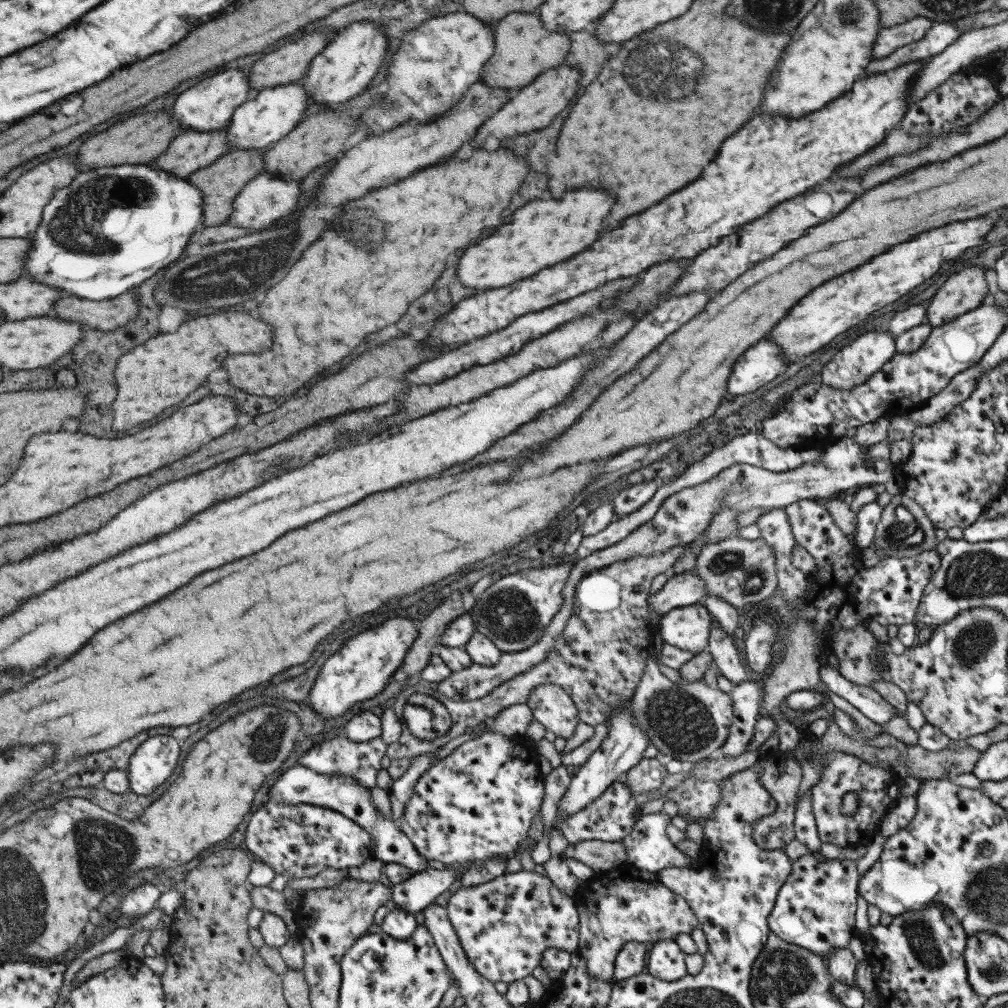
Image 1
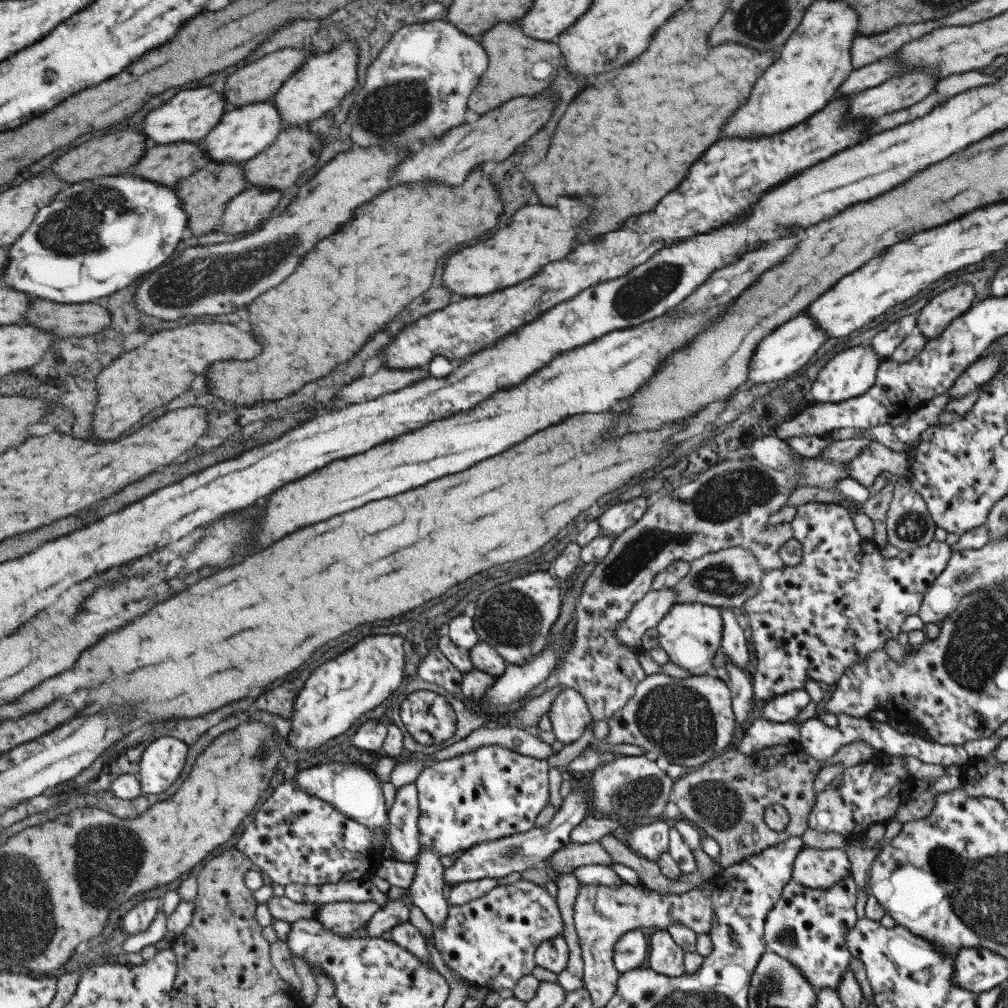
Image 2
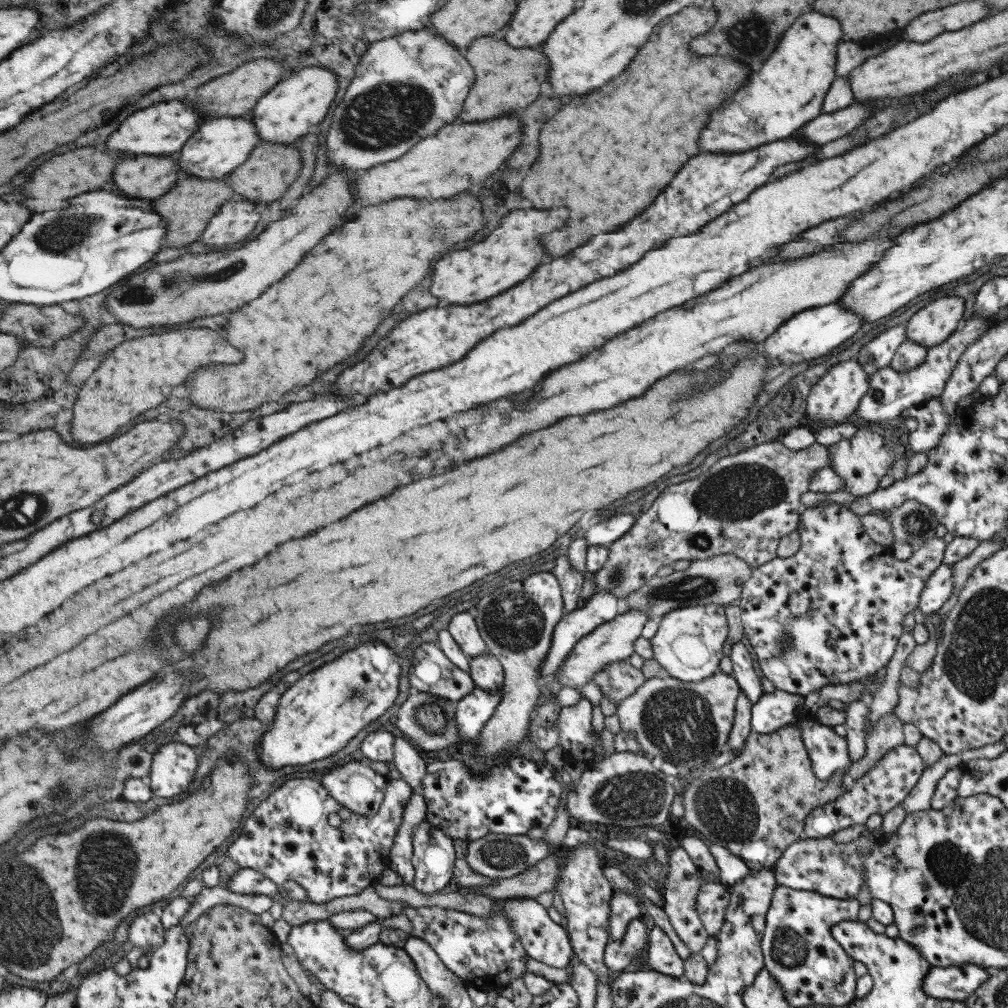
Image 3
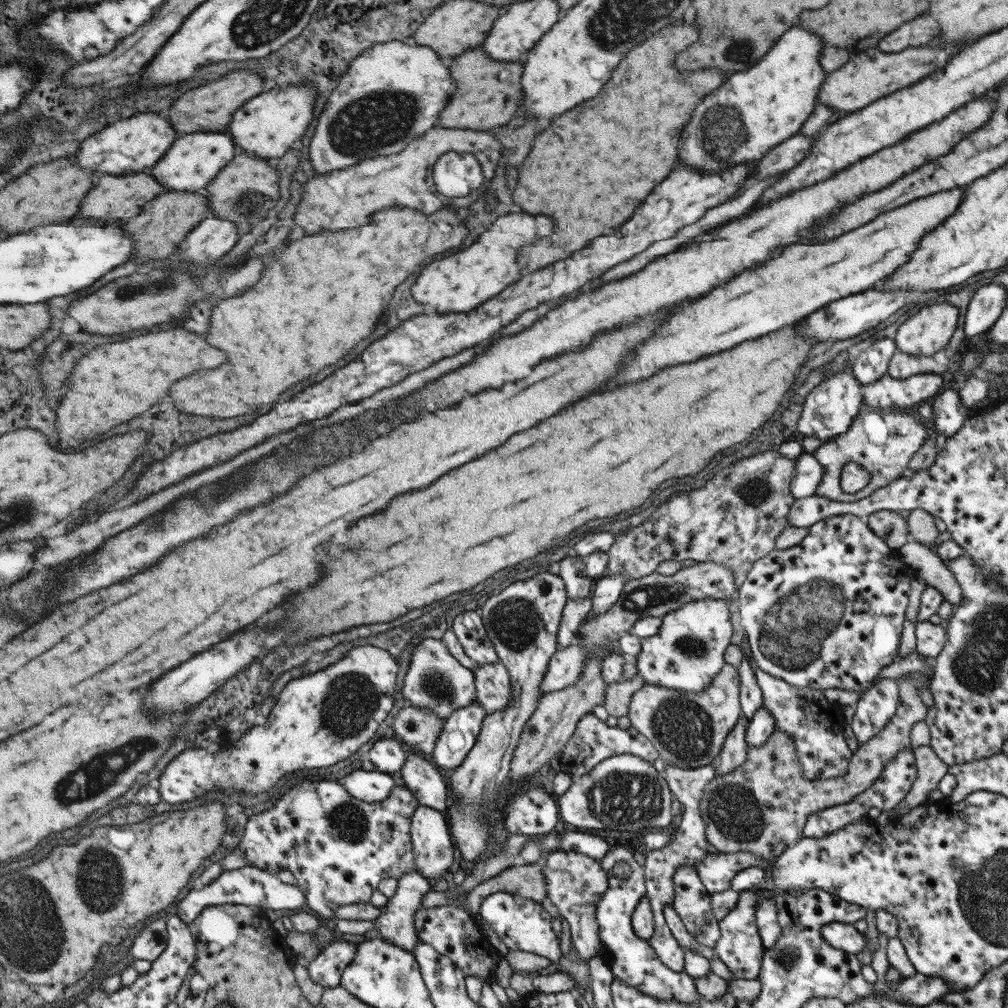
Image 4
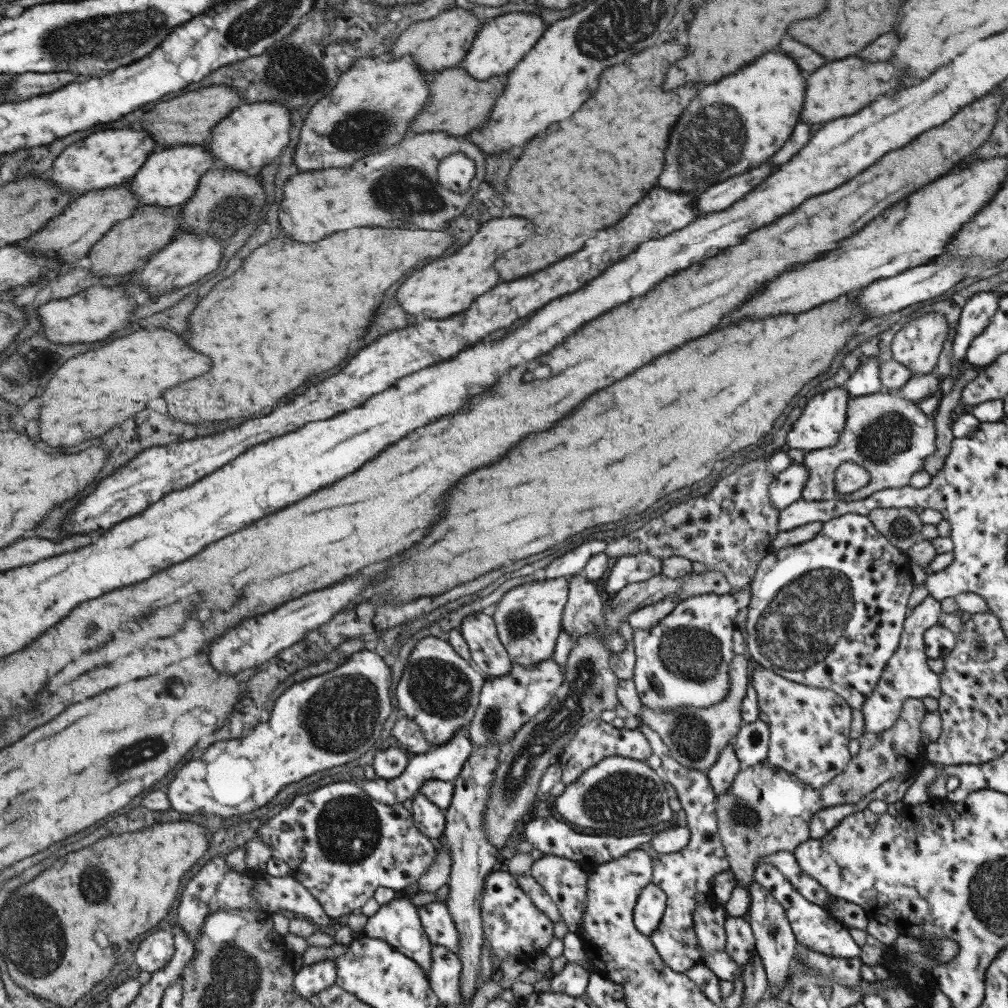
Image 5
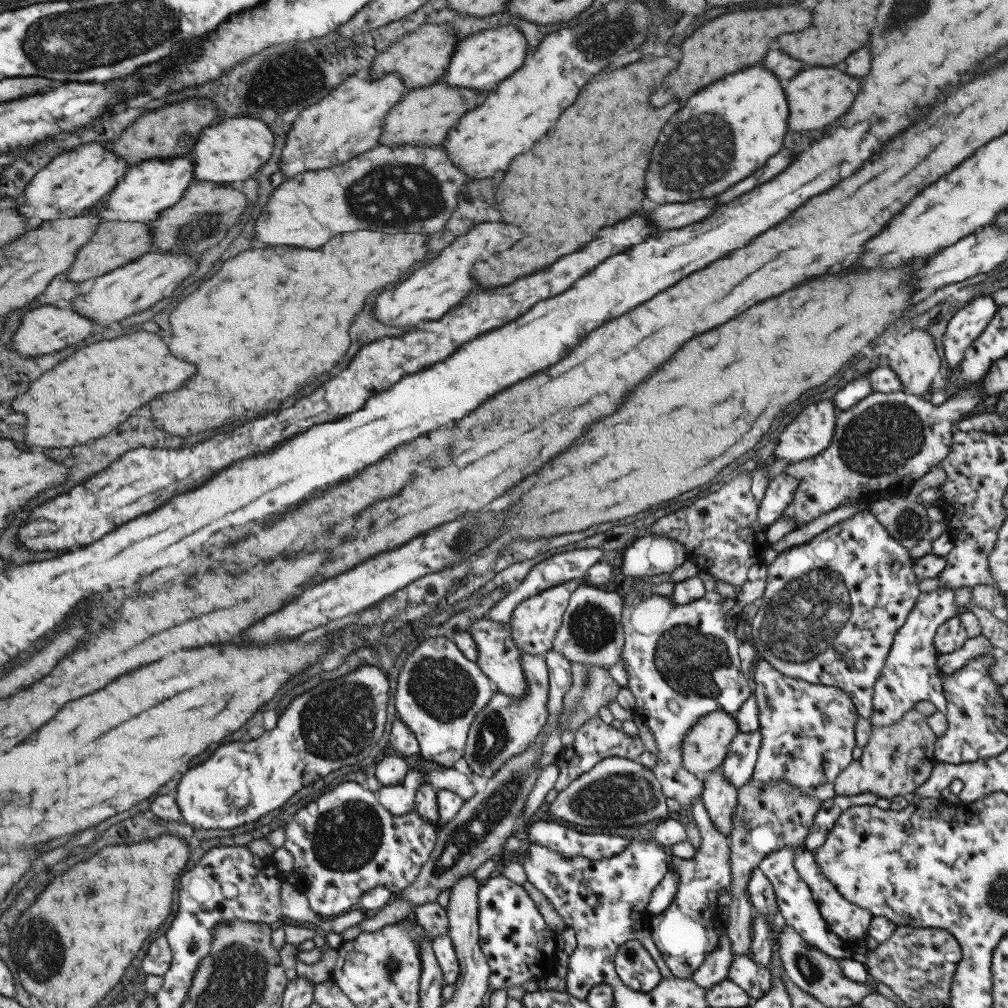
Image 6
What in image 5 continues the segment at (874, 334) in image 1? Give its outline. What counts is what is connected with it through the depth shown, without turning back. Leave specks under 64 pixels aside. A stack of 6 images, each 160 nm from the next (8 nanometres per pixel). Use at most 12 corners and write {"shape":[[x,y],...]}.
{"shape":[[815,394],[786,434],[784,448],[833,446],[850,394]]}

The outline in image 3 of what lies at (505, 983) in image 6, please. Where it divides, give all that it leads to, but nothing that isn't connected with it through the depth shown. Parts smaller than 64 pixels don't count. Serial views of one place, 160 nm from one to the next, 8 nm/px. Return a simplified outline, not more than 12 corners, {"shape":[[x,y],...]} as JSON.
{"shape":[[495,899],[527,956],[569,965],[566,930],[534,899]]}

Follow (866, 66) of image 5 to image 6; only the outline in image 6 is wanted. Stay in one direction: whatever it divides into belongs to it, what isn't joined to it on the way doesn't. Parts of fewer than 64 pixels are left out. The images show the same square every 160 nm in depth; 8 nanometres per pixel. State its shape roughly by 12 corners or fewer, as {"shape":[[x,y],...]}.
{"shape":[[804,68],[783,84],[789,130],[835,124],[861,80]]}

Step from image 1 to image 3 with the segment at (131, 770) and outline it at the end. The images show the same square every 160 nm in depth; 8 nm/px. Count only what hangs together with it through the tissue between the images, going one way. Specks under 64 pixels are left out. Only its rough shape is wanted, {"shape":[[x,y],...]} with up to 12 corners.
{"shape":[[166,742],[151,755],[153,796],[187,793],[197,750]]}

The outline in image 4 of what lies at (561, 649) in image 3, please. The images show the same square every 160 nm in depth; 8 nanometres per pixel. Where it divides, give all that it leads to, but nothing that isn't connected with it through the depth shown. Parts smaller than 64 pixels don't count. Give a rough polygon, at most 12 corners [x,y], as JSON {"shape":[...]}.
{"shape":[[603,575],[590,594],[593,619],[615,604],[627,579]]}

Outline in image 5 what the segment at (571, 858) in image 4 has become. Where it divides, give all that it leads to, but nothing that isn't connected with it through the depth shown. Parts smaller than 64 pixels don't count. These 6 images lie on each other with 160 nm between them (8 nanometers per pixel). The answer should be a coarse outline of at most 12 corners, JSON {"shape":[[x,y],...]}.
{"shape":[[537,855],[530,874],[568,932],[582,929],[588,874],[571,859]]}

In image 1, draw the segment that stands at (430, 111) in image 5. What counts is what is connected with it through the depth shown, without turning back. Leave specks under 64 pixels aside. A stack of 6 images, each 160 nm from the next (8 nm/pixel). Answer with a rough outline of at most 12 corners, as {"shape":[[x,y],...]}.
{"shape":[[536,12],[493,25],[487,88],[514,93],[569,59]]}

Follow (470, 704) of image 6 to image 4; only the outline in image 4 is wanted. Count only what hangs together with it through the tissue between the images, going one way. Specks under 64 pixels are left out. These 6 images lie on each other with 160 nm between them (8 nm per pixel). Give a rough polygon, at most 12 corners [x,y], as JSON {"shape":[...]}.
{"shape":[[420,639],[401,694],[442,721],[476,700],[473,672]]}

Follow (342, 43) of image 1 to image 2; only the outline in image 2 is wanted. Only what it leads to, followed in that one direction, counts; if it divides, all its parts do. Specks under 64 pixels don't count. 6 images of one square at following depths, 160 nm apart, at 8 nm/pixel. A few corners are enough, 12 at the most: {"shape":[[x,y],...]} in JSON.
{"shape":[[351,40],[308,56],[271,101],[283,128],[336,110],[357,82]]}

